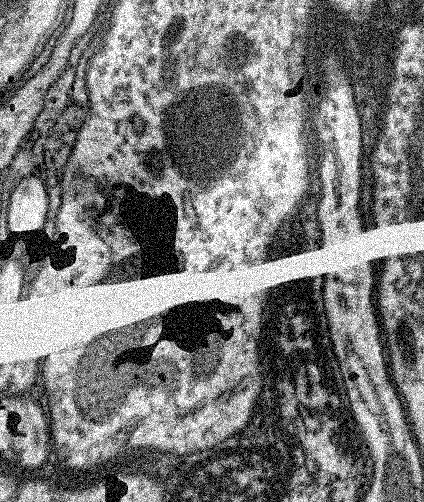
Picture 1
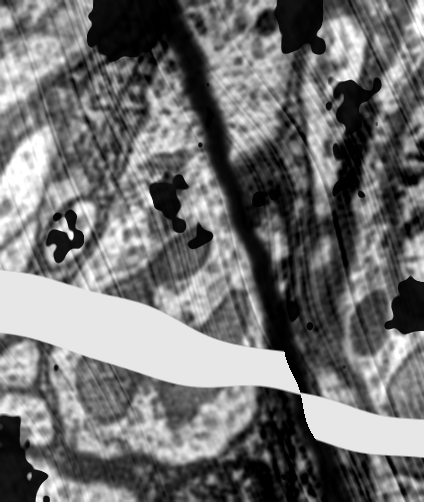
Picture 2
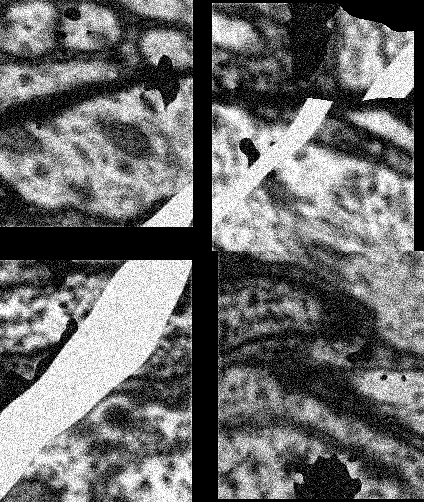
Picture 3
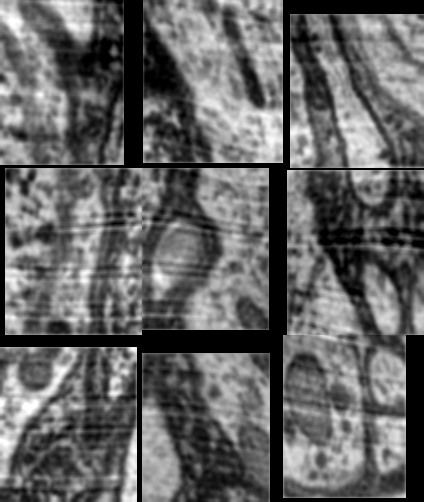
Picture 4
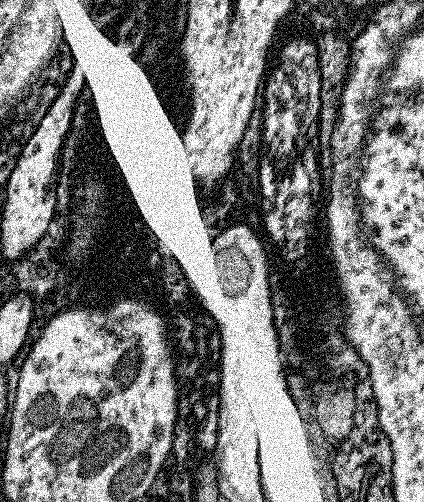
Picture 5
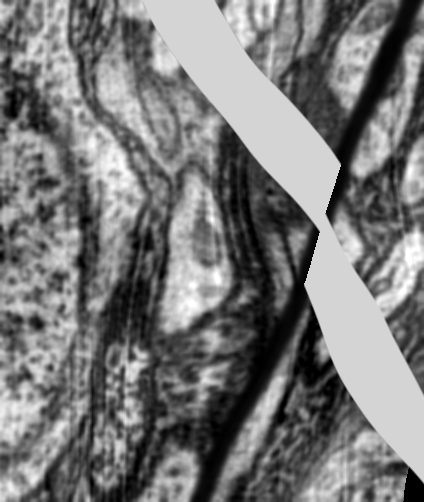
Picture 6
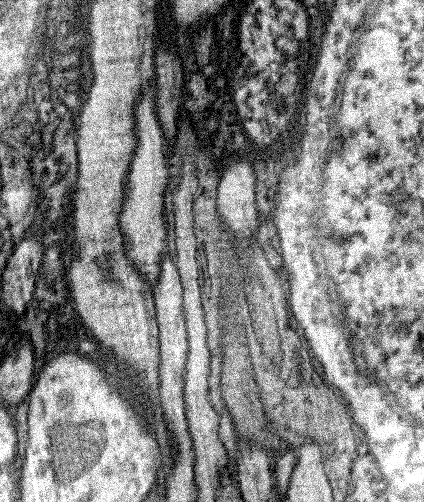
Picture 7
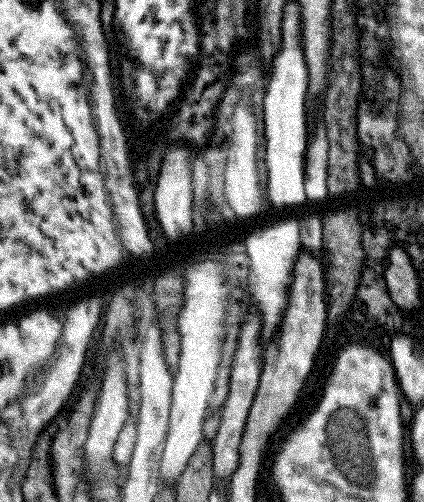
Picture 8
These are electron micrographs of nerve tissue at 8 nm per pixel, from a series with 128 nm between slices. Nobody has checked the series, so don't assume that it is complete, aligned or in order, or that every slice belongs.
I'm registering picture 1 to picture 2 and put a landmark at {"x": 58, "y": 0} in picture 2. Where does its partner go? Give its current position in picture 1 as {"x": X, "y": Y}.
{"x": 10, "y": 11}

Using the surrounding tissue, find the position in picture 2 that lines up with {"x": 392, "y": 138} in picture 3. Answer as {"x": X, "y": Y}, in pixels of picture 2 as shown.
{"x": 131, "y": 72}

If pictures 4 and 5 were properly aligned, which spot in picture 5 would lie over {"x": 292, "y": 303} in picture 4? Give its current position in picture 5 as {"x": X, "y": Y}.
{"x": 116, "y": 309}

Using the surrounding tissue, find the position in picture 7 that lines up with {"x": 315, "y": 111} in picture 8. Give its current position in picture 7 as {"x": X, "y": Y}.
{"x": 116, "y": 94}

